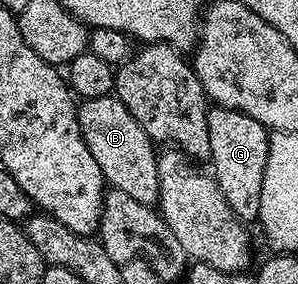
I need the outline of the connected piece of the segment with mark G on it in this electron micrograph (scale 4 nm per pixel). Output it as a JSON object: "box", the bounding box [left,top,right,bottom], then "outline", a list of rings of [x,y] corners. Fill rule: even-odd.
{"box":[207,105,271,224],"outline":[[[212,105],[207,111],[209,120],[209,159],[215,183],[221,188],[221,196],[229,203],[229,208],[245,224],[258,219],[261,208],[261,184],[265,184],[265,164],[269,160],[271,134],[267,127],[245,116],[245,112],[230,110],[224,106]]]}

